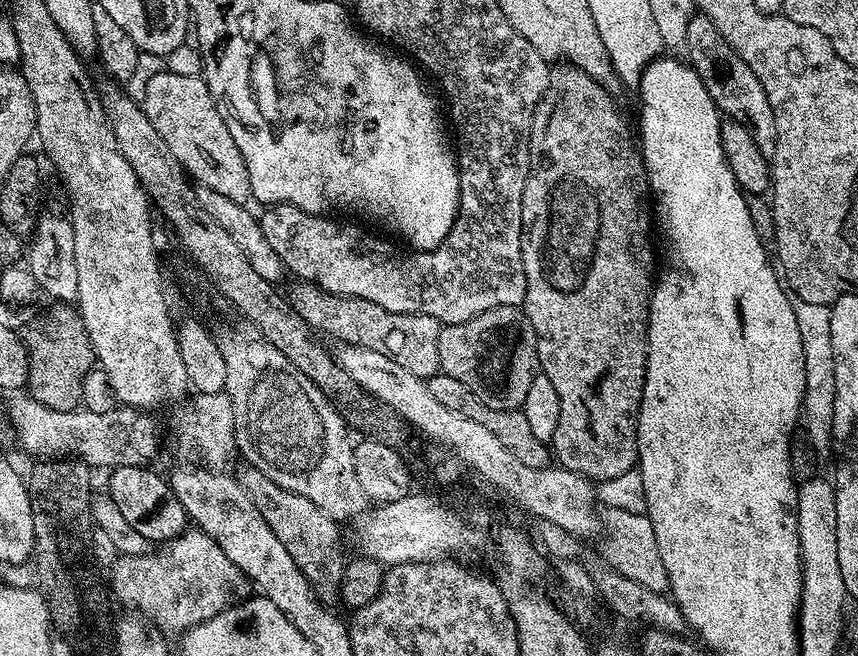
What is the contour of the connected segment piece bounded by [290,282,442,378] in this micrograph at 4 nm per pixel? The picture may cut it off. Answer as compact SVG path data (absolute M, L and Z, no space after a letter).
M296 282L292 288L292 296L290 295L290 303L313 333L321 337L329 336L332 342L353 344L356 347L369 347L423 378L440 372L438 334L442 325L439 320L426 314L402 314L382 310L382 306L374 302L366 302L357 296L335 296L319 288L317 284L307 282Z

